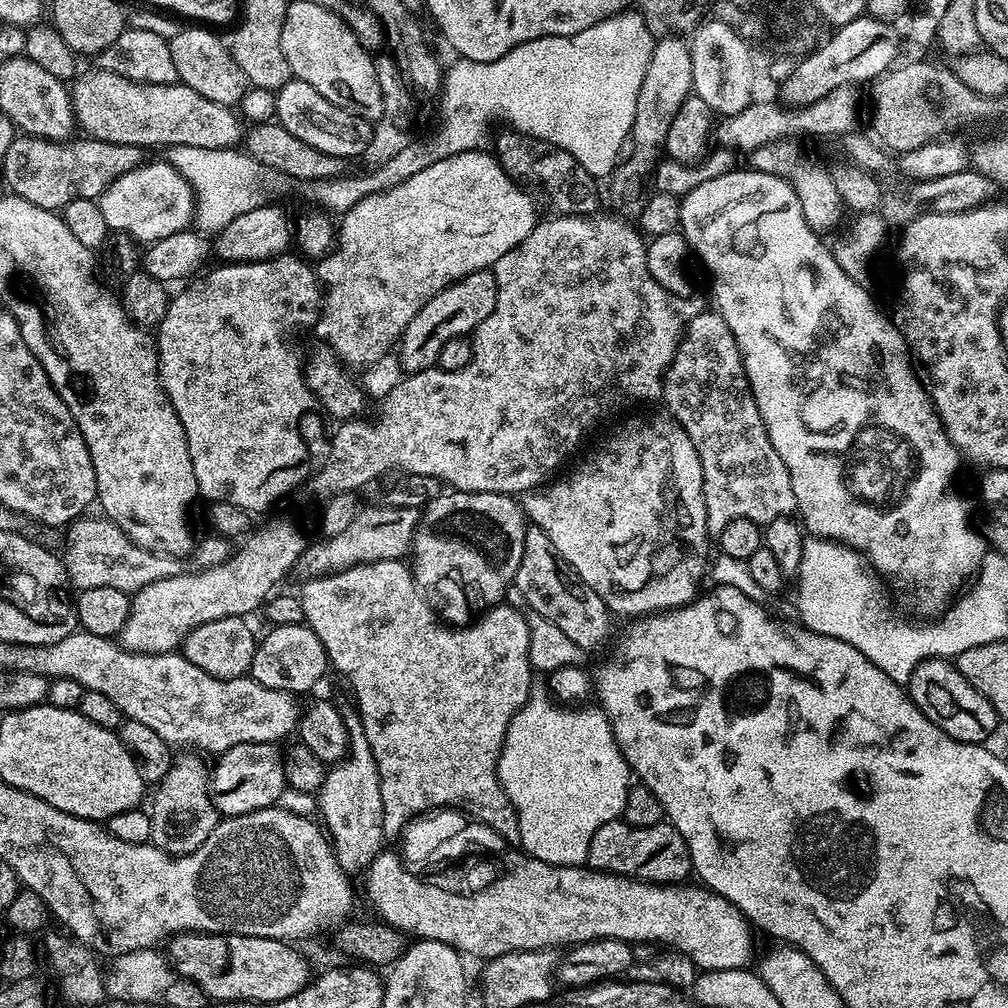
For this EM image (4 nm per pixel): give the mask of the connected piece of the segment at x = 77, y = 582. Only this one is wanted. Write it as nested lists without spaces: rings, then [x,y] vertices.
[[[77,518],[72,521],[67,529],[68,545],[62,551],[64,568],[68,571],[73,589],[114,586],[114,590],[135,594],[142,586],[160,580],[173,571],[171,559],[155,552],[147,552],[145,548],[132,543],[114,521],[107,518],[88,519]]]

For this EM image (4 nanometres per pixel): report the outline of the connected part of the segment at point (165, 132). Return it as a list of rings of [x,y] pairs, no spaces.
[[[95,71],[77,75],[70,88],[75,123],[84,127],[91,139],[139,144],[145,150],[159,144],[164,150],[178,146],[218,150],[241,143],[242,120],[229,105],[210,102],[210,98],[202,98],[198,90],[190,90],[190,86],[179,82],[139,84],[113,72]]]

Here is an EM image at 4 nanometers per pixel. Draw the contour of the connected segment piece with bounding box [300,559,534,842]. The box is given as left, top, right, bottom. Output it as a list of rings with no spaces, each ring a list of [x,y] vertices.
[[[403,559],[359,564],[353,568],[336,572],[332,576],[320,576],[317,580],[307,581],[303,587],[304,592],[302,591],[300,601],[304,611],[304,623],[314,630],[314,634],[318,634],[322,646],[328,651],[331,667],[337,668],[352,683],[352,688],[356,691],[354,703],[359,709],[362,726],[365,727],[366,739],[370,744],[370,750],[377,763],[377,772],[380,775],[382,830],[385,841],[395,841],[403,833],[405,824],[409,824],[421,814],[427,814],[433,810],[459,810],[493,826],[504,824],[507,820],[509,823],[508,796],[505,794],[503,786],[500,785],[496,767],[500,751],[504,745],[506,730],[516,711],[532,695],[534,687],[534,681],[532,681],[534,669],[527,656],[529,637],[525,613],[521,610],[519,612],[516,608],[497,606],[487,609],[481,615],[484,617],[480,621],[476,620],[468,624],[467,627],[447,627],[437,619],[436,613],[428,605],[421,589],[413,580],[411,567]]]

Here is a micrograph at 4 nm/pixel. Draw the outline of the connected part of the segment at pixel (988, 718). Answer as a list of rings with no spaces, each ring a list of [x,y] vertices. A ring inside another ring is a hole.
[[[933,658],[923,660],[918,667],[912,671],[912,677],[908,679],[906,691],[912,697],[912,701],[950,738],[960,740],[964,744],[984,744],[996,732],[998,717],[994,706],[962,678],[962,674],[956,669],[955,663],[948,658]]]

